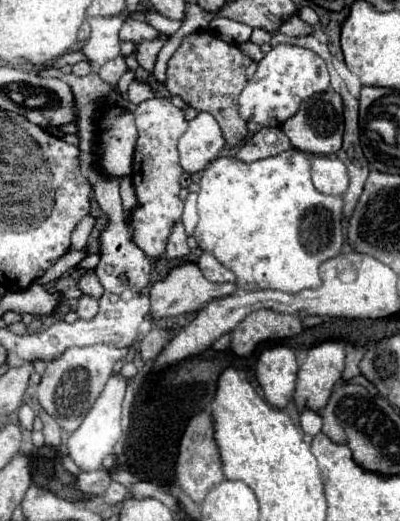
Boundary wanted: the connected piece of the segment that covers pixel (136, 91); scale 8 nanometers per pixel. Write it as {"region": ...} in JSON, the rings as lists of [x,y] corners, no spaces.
{"region":[[[133,80],[131,86],[129,86],[129,90],[127,90],[127,98],[129,98],[129,102],[133,102],[133,104],[137,106],[137,104],[141,104],[143,100],[153,98],[153,92],[151,92],[151,88],[149,88],[147,84],[141,84],[141,82]]]}

